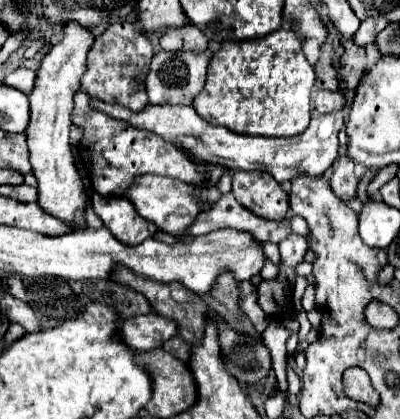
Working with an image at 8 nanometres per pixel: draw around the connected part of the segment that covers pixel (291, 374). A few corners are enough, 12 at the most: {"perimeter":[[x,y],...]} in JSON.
{"perimeter":[[287,366],[288,393],[297,395],[301,379]]}

